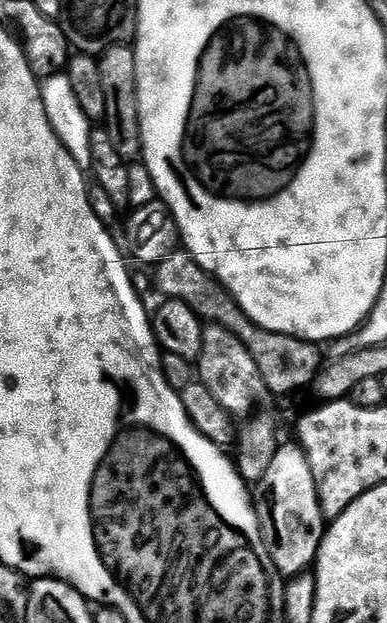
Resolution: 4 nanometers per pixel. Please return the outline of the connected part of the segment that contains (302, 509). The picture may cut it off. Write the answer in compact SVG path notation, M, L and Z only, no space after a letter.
M283 443L276 448L272 462L256 483L256 511L262 531L262 548L272 568L274 563L273 571L278 571L282 578L299 576L307 571L318 559L328 521L320 506L312 466L306 451L297 443Z

